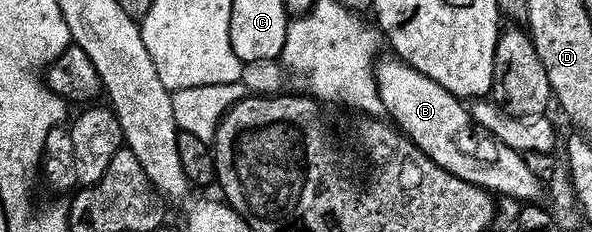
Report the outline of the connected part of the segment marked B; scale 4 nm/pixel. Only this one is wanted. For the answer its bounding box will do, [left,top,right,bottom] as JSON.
[374,55,541,203]

